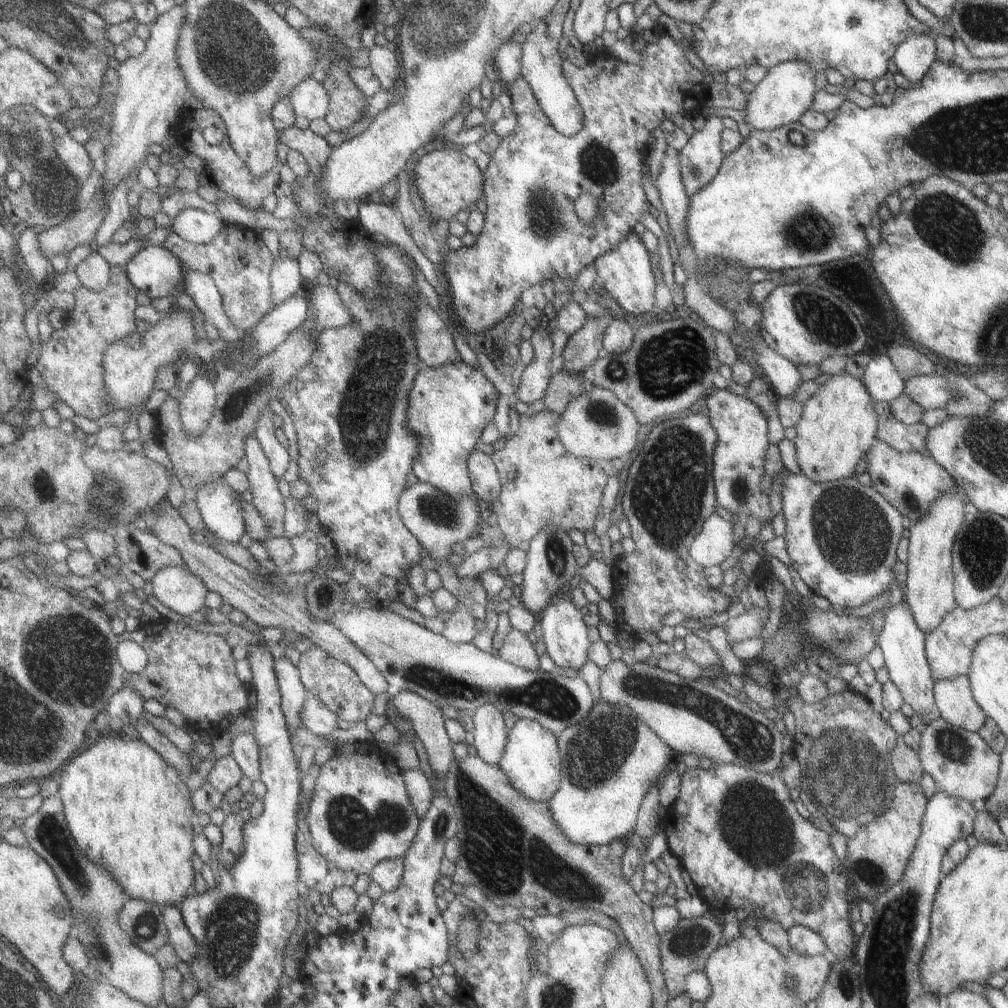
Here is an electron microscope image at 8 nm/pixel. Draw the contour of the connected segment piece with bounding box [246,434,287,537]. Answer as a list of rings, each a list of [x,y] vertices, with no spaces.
[[[256,434],[249,437],[246,449],[250,469],[248,474],[253,486],[253,506],[258,507],[267,520],[272,537],[286,537],[286,498],[278,486],[278,477],[274,474],[270,459]]]

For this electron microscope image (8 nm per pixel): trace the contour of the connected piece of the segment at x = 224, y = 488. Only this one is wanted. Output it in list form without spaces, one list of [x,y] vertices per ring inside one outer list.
[[[223,480],[199,487],[197,502],[208,528],[222,541],[239,543],[248,530],[246,512],[250,508],[234,487]]]

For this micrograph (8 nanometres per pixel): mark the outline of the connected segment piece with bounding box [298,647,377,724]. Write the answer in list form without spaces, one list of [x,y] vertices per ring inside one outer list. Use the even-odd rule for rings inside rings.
[[[322,647],[312,648],[312,650],[302,654],[298,668],[307,690],[322,699],[326,706],[337,712],[342,719],[350,724],[365,721],[374,712],[377,694],[372,692],[368,685],[364,684],[353,666],[343,660],[334,658]]]

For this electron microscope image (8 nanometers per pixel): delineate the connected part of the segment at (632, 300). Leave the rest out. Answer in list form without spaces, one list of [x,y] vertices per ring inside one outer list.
[[[630,233],[607,253],[597,256],[593,265],[596,267],[597,278],[603,288],[613,297],[613,301],[622,306],[626,312],[638,316],[652,310],[655,305],[655,278],[648,250],[642,243],[640,235]]]

